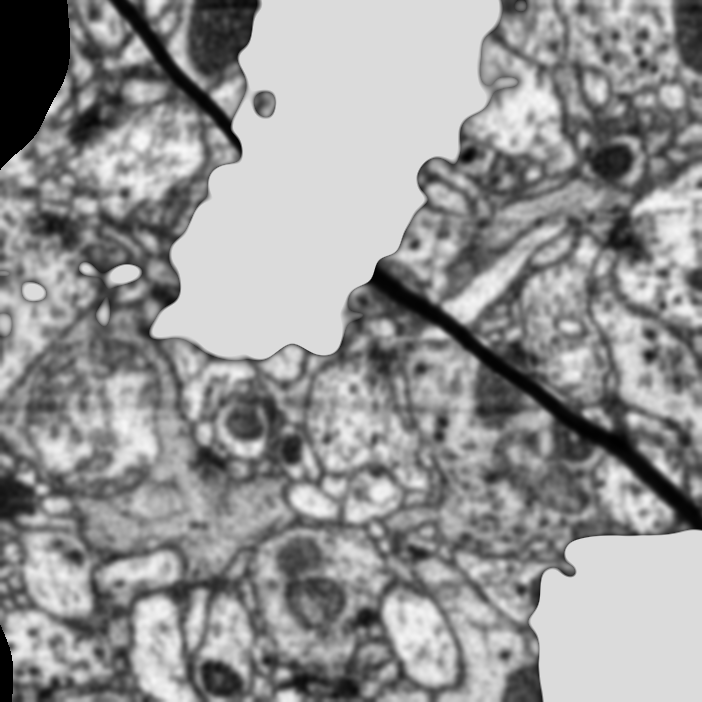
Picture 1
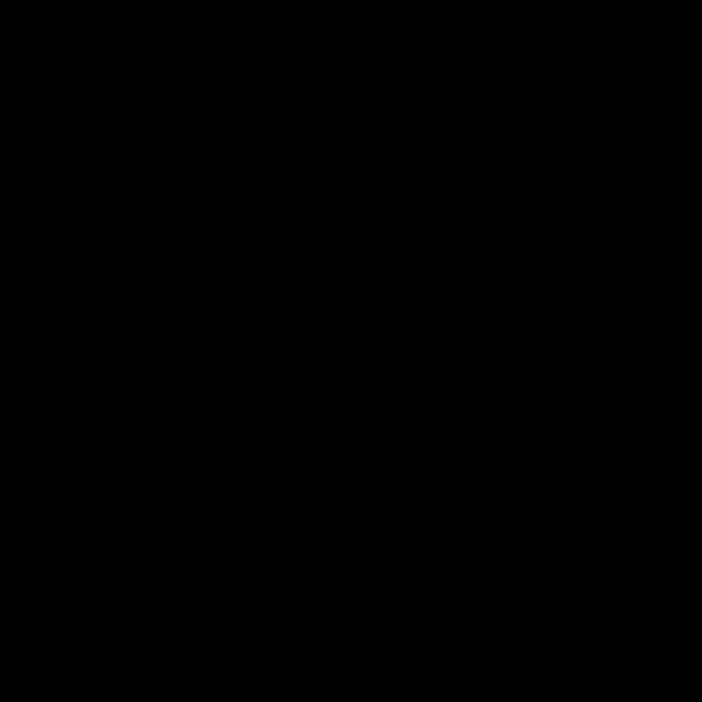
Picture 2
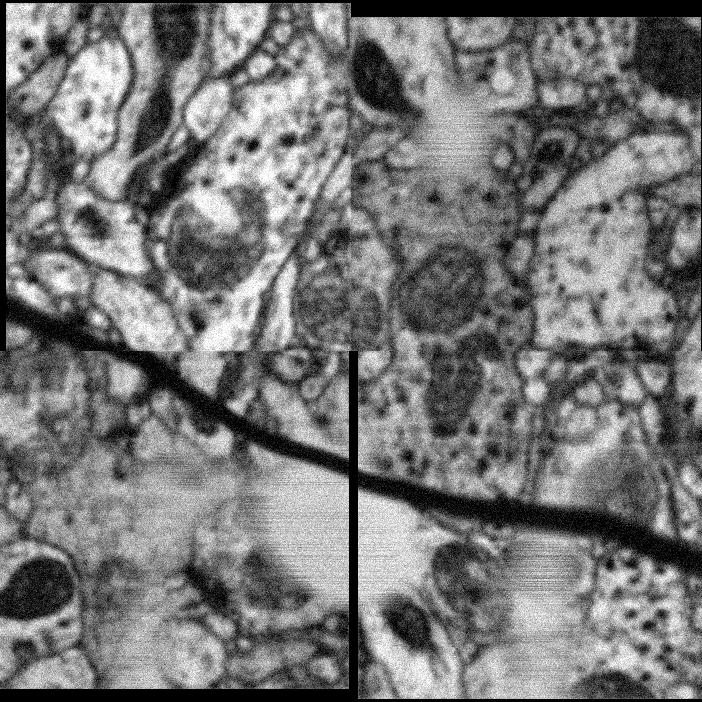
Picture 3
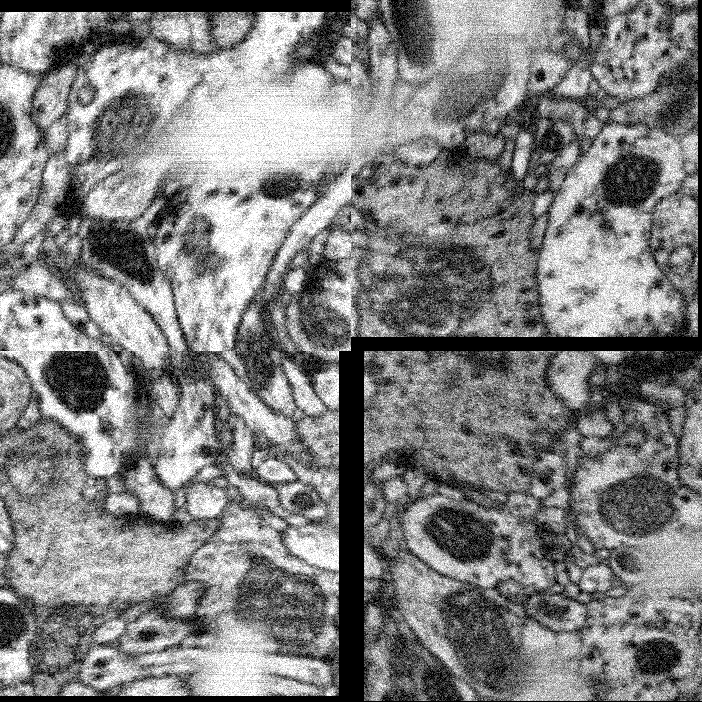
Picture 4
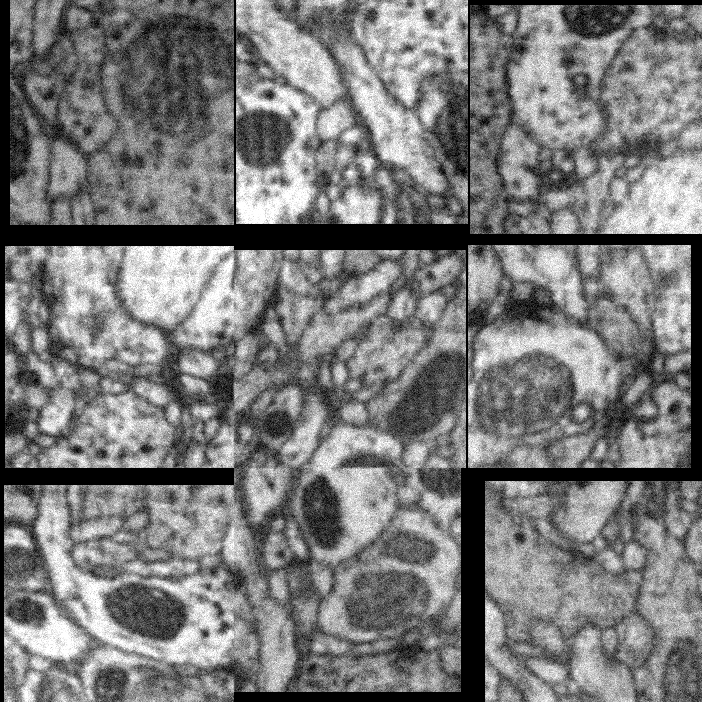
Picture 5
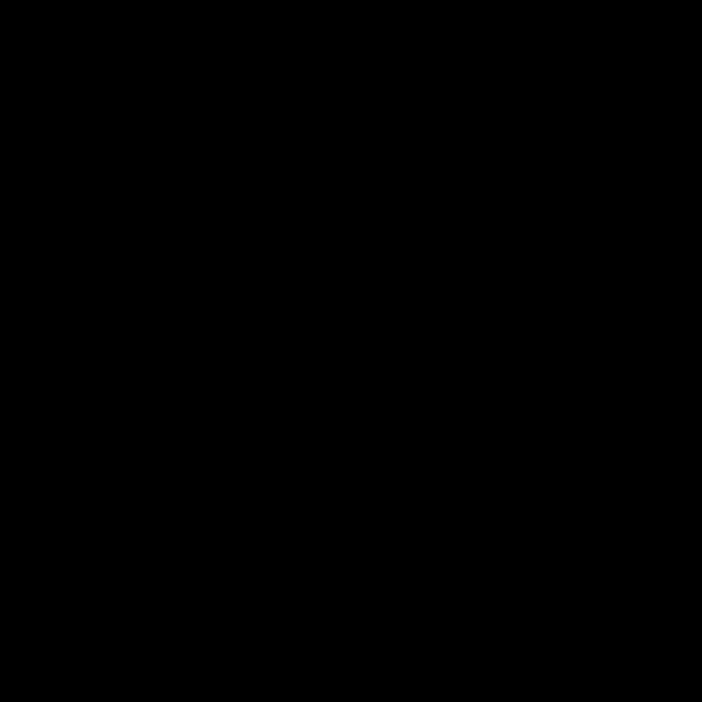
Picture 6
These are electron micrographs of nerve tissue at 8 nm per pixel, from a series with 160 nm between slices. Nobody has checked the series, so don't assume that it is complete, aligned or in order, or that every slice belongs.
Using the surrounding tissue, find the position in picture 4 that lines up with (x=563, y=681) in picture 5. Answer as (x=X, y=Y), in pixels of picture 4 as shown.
(x=113, y=638)

